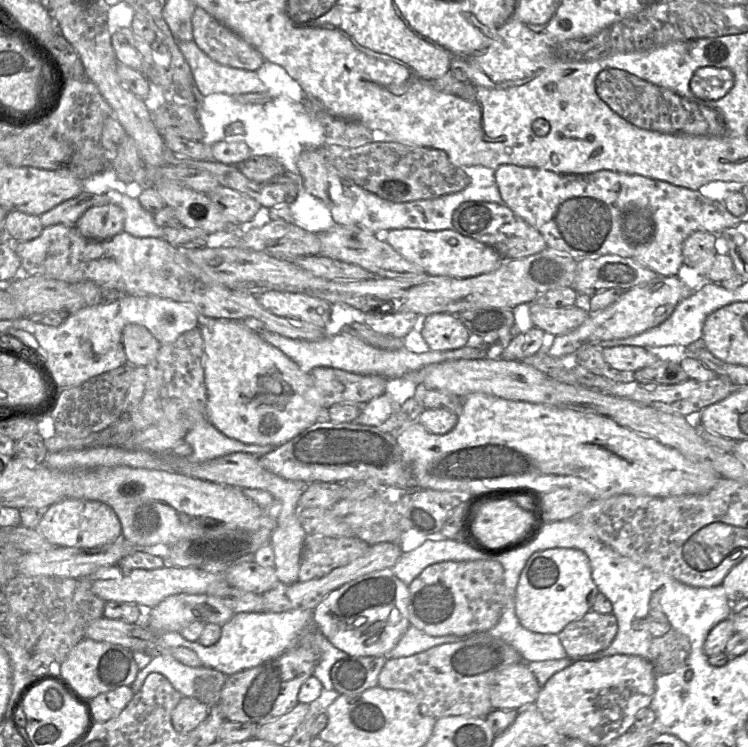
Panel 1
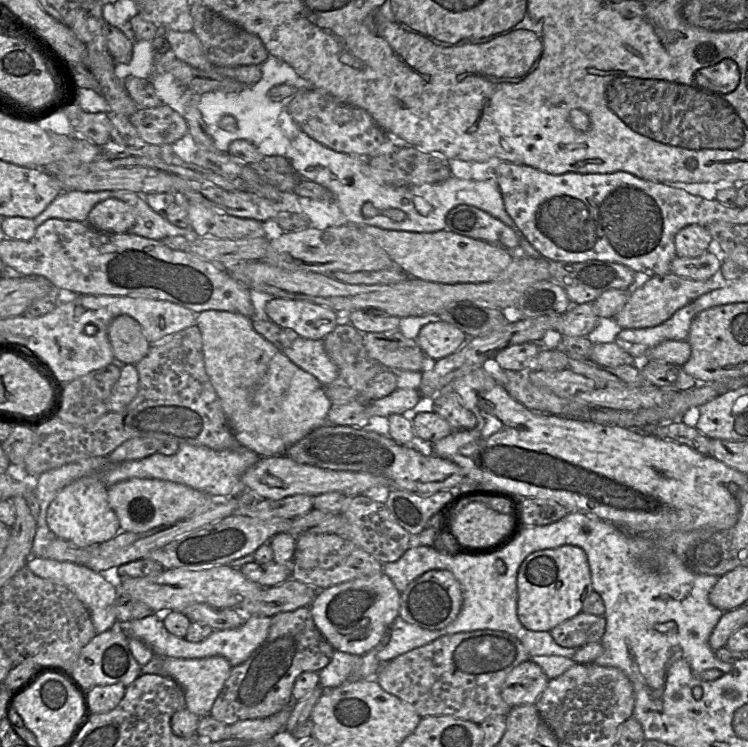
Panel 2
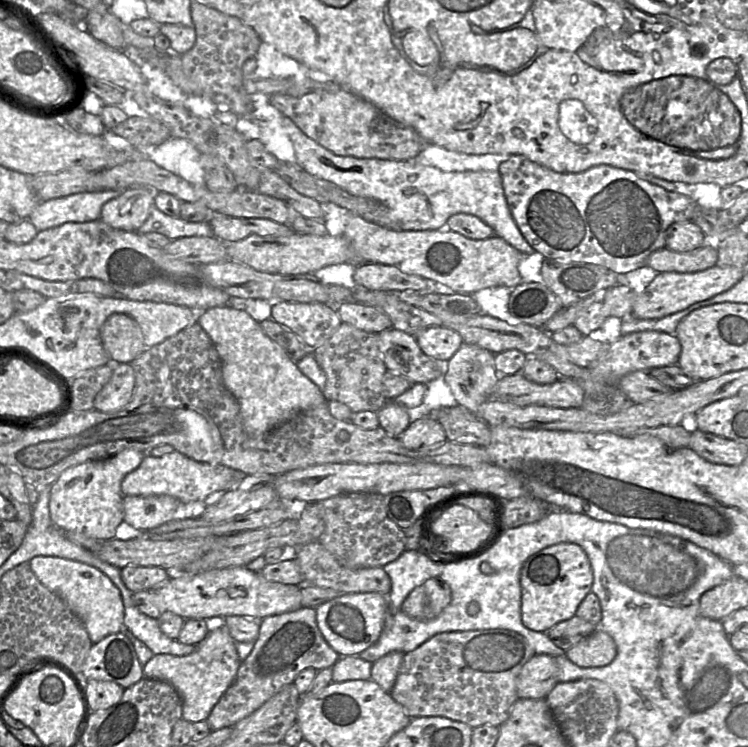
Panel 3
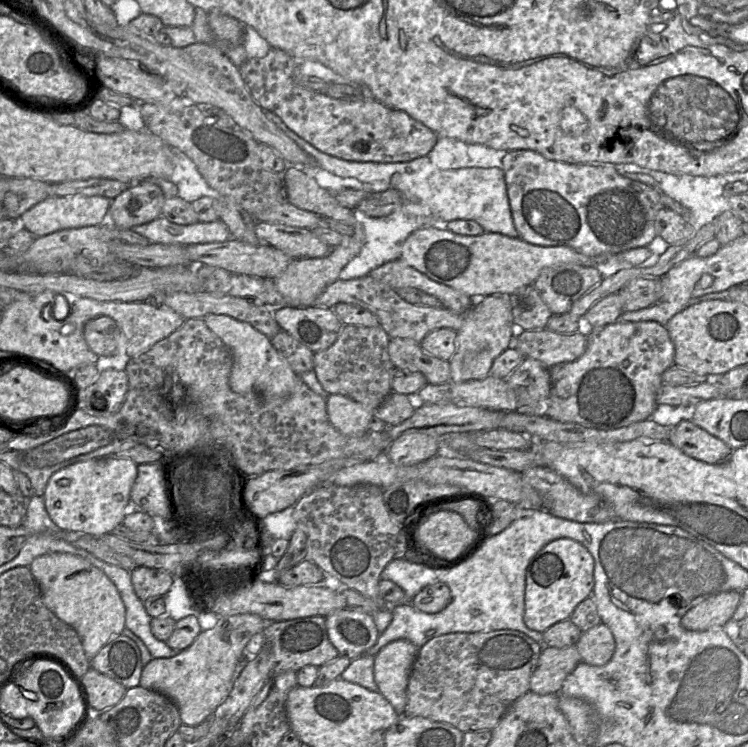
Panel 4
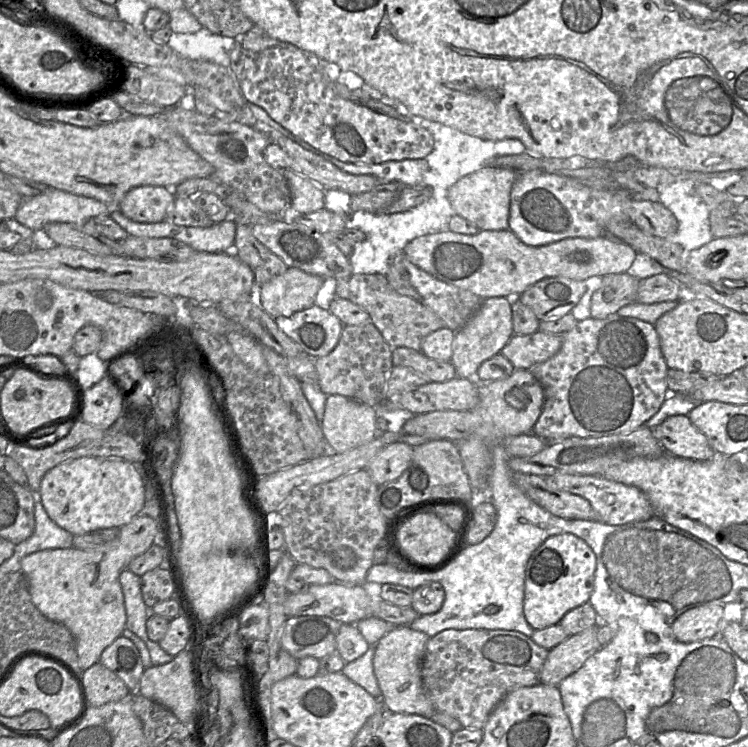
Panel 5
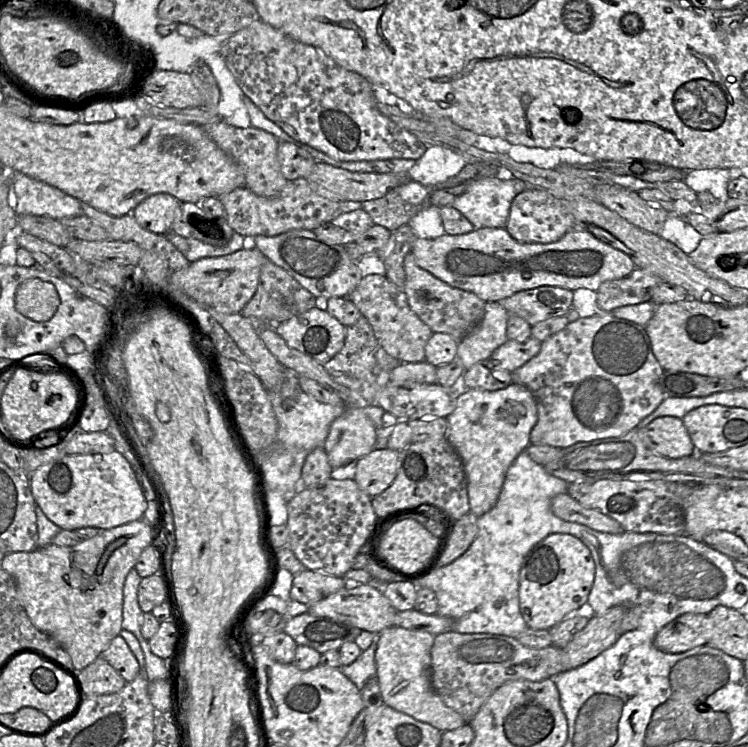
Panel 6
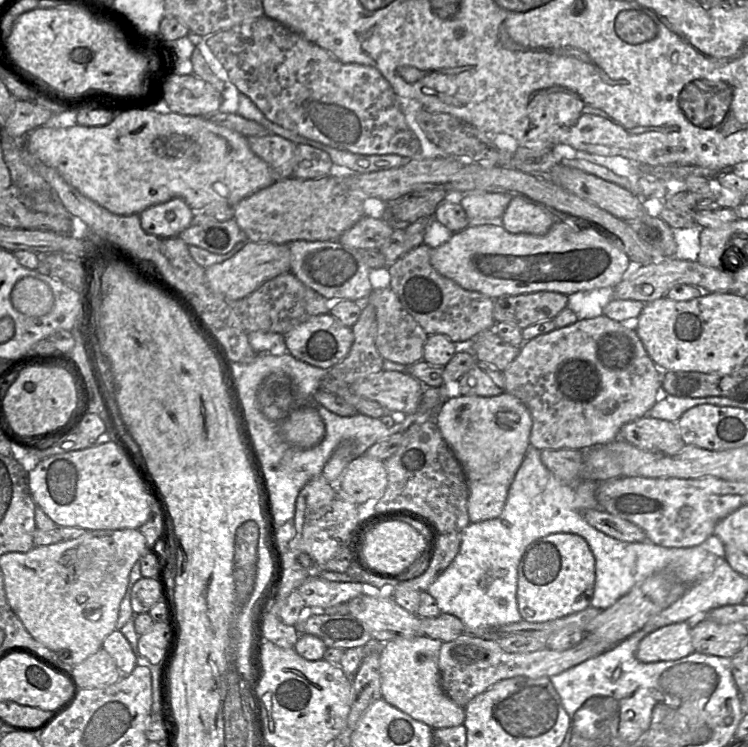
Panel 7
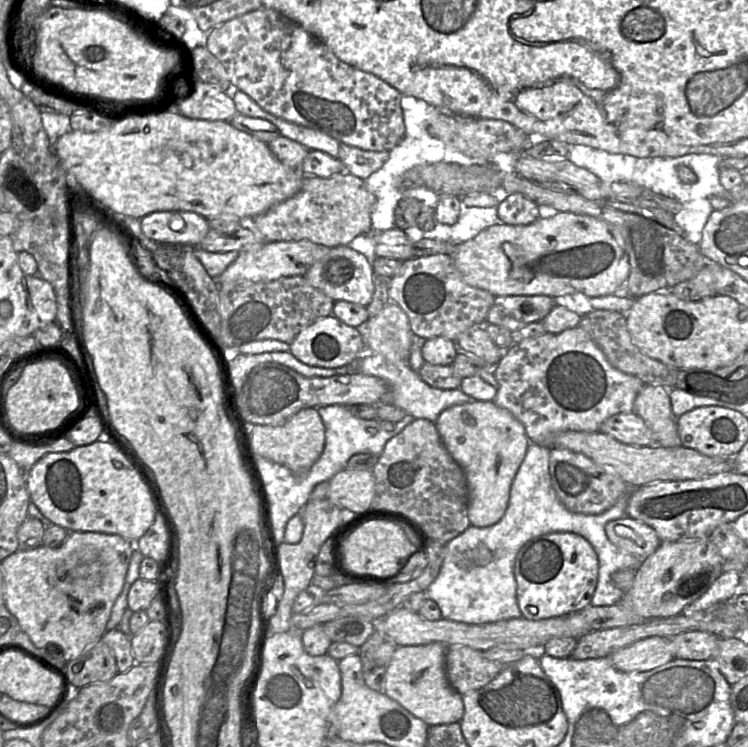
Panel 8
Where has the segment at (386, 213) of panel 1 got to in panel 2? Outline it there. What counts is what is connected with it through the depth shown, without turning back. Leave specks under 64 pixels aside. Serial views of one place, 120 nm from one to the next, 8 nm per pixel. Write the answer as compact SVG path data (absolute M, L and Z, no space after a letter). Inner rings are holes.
M300 131L291 142L284 157L289 160L301 178L327 188L334 195L335 203L348 223L354 225L374 226L394 231L437 232L447 229L446 217L451 209L459 205L470 205L489 213L514 230L517 228L505 210L502 194L494 179L476 181L451 176L448 180L436 184L383 186L371 178L371 169L366 159L329 149L303 131ZM366 202L372 203L379 210L379 214L370 218L364 217L362 207ZM389 209L401 210L405 214L405 219L395 221L384 215L383 212Z

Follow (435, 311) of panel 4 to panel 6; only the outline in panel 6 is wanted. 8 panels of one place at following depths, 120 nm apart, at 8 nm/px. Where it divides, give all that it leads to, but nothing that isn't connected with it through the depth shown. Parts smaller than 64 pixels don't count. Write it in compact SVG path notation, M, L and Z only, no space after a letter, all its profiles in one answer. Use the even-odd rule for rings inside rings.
M385 275L362 277L357 287L348 295L371 325L381 347L400 363L425 361L425 345L433 331L411 310L402 289L396 287Z

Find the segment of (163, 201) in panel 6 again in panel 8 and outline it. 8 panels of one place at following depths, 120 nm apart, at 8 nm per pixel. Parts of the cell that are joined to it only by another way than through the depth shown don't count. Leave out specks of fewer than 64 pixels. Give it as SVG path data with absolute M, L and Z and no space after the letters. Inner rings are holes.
M184 210L152 212L140 224L142 232L155 242L191 246L198 246L210 229L204 216Z

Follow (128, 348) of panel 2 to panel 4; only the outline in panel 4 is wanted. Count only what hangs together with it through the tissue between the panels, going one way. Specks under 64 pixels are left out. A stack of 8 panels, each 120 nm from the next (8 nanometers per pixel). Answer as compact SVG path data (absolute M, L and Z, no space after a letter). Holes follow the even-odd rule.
M99 316L85 323L83 334L92 352L98 356L110 356L118 346L118 330L112 318Z

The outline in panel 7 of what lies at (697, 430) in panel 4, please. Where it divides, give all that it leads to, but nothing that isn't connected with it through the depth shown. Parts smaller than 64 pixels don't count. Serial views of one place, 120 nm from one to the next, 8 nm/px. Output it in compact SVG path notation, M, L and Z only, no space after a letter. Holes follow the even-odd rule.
M648 416L624 424L620 429L619 437L639 449L658 451L669 455L677 453L685 446L675 422Z

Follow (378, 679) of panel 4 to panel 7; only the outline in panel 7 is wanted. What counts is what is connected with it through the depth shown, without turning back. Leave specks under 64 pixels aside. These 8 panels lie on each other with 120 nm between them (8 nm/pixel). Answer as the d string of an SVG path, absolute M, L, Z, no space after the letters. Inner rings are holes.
M427 636L397 638L384 643L380 653L382 698L433 730L460 726L465 721L465 708L453 702L441 687L438 661L442 644Z

